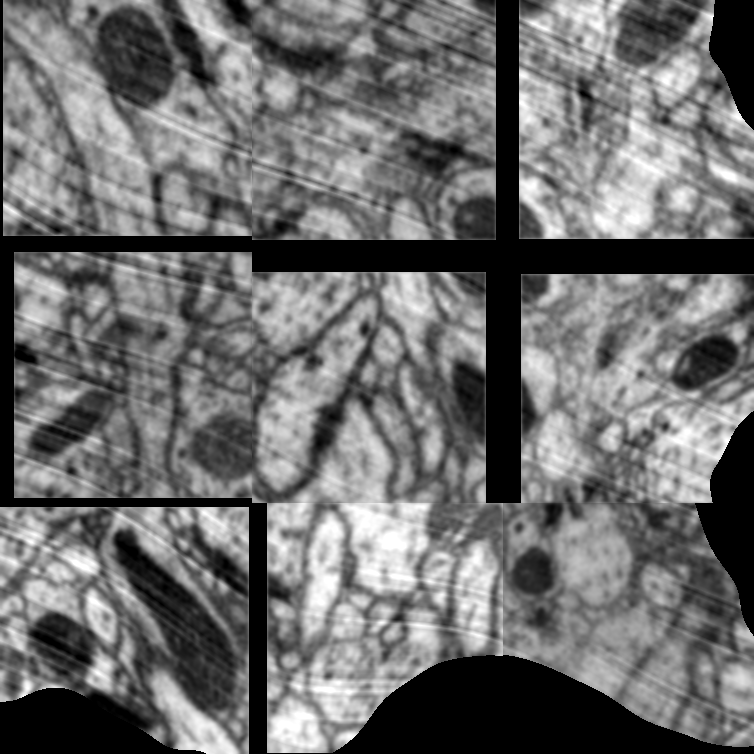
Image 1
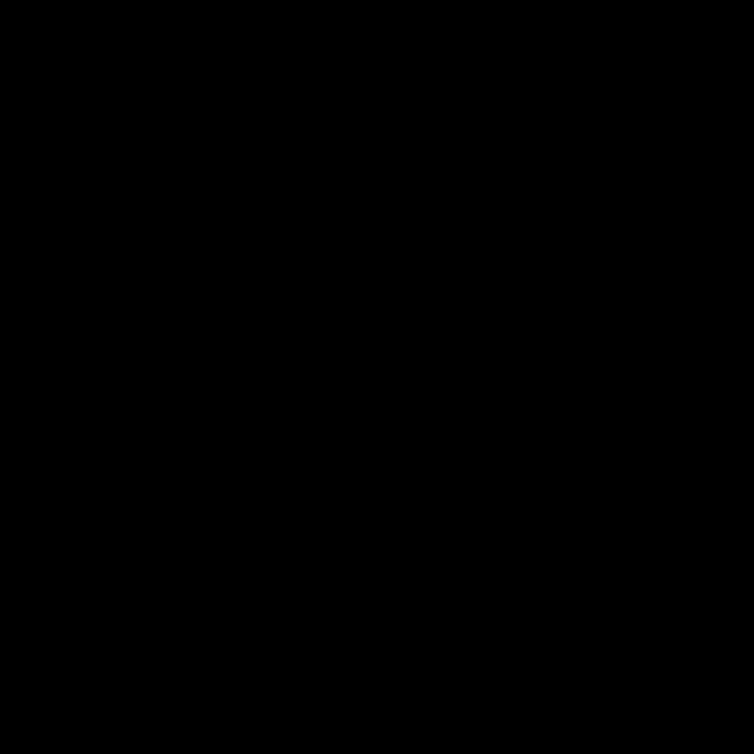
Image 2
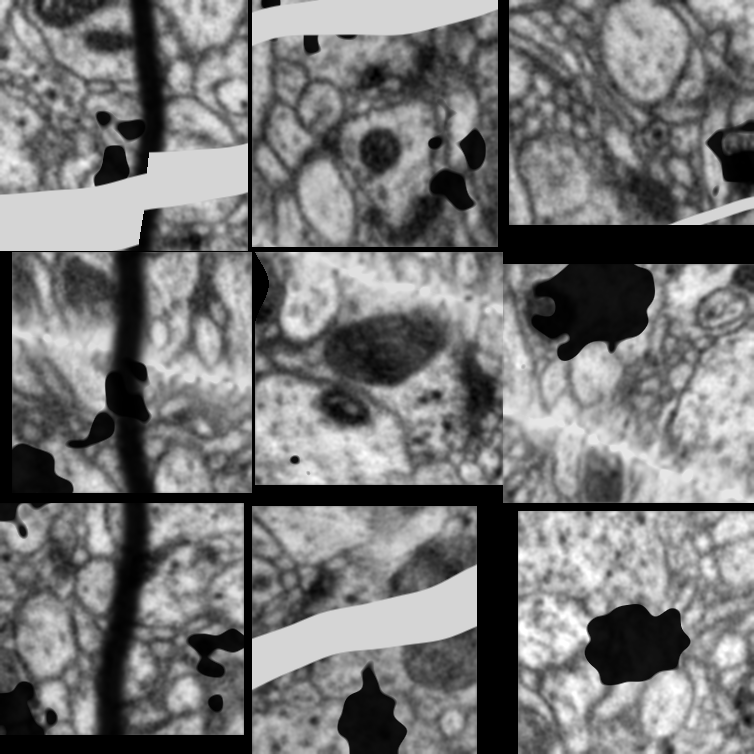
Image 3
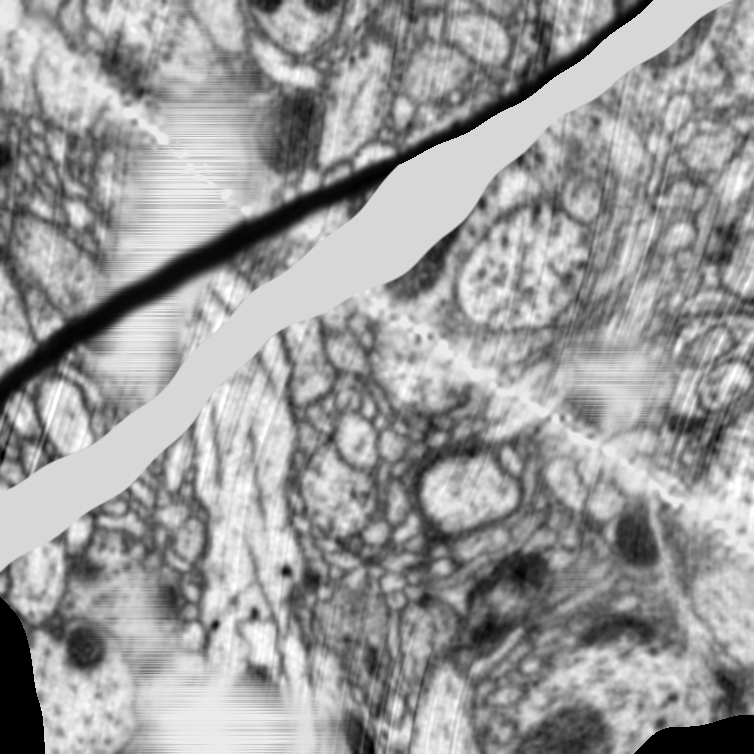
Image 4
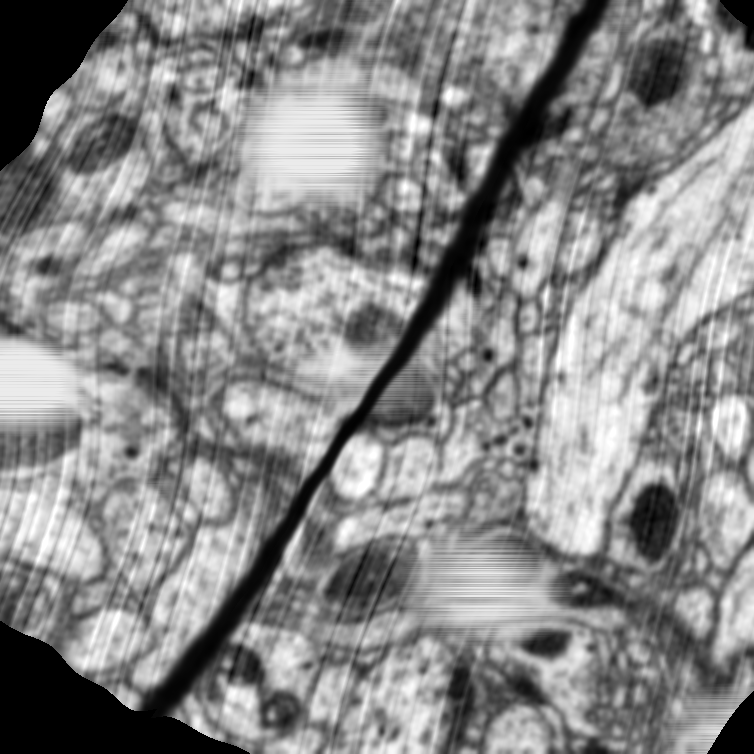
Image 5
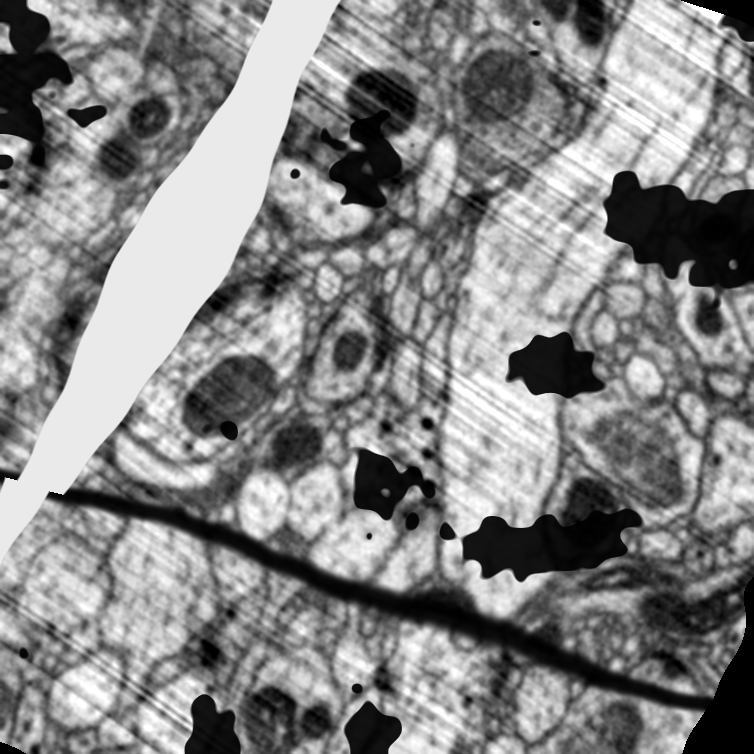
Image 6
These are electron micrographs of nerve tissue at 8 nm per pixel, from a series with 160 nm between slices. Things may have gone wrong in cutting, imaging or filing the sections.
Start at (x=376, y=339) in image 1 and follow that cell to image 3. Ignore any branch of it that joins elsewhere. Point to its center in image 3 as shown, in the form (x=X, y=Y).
(x=184, y=693)

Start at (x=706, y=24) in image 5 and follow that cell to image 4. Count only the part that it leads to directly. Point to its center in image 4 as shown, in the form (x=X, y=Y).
(x=396, y=738)

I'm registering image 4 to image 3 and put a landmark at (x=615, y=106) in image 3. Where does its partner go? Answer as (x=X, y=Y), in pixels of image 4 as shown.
(x=54, y=136)

